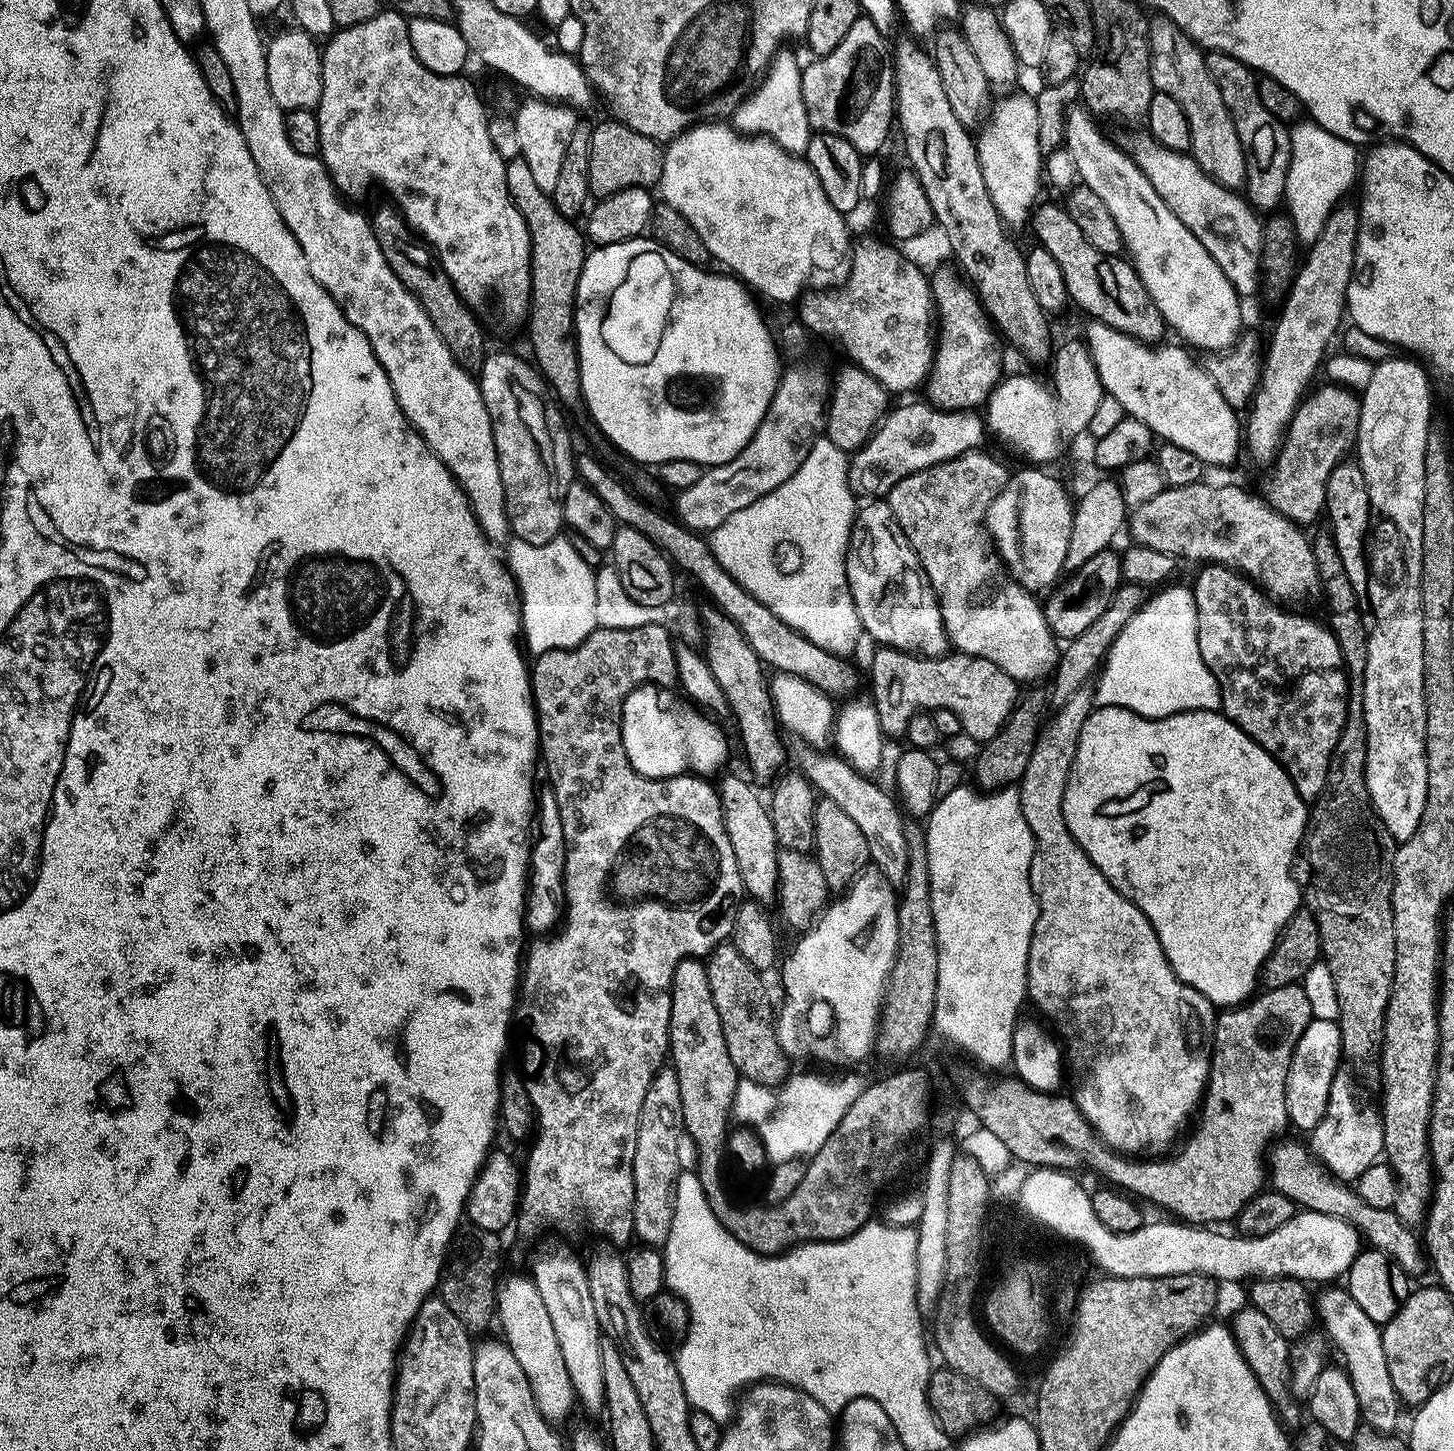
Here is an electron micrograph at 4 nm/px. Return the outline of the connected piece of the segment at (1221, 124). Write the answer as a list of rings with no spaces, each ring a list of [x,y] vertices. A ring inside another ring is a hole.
[[[1160,22],[1156,33],[1151,33],[1152,77],[1157,92],[1170,94],[1182,108],[1190,124],[1190,153],[1197,166],[1217,184],[1229,190],[1240,190],[1247,185],[1250,175],[1250,156],[1234,126],[1234,118],[1222,98],[1222,90],[1210,78],[1206,56],[1173,24]]]

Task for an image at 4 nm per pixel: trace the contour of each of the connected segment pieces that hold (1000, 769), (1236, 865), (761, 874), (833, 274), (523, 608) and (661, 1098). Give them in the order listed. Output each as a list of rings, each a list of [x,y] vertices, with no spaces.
[[[1034,686],[1030,692],[1025,691],[1021,697],[1020,703],[1017,704],[1017,710],[1014,715],[1008,720],[1006,727],[995,736],[991,742],[984,746],[981,758],[974,764],[974,770],[976,770],[976,782],[977,787],[986,792],[997,791],[998,789],[1003,790],[1007,787],[1011,787],[1016,783],[1019,783],[1024,779],[1025,772],[1030,764],[1030,760],[1035,751],[1035,746],[1042,732],[1042,720],[1044,718],[1044,710],[1049,707],[1050,694],[1049,691],[1042,686]]]
[[[1097,707],[1086,722],[1085,729],[1082,730],[1077,746],[1076,760],[1073,762],[1072,773],[1069,775],[1064,806],[1066,823],[1070,828],[1070,834],[1077,840],[1078,846],[1082,846],[1082,850],[1089,858],[1096,861],[1098,870],[1102,870],[1102,874],[1111,882],[1114,890],[1121,892],[1127,900],[1134,902],[1138,906],[1138,910],[1142,910],[1142,914],[1146,914],[1146,918],[1154,926],[1154,930],[1162,942],[1162,950],[1166,954],[1166,958],[1170,962],[1170,966],[1174,970],[1176,977],[1183,984],[1188,984],[1194,990],[1198,990],[1198,994],[1205,996],[1205,998],[1220,1010],[1238,1008],[1241,1004],[1246,1004],[1249,1000],[1253,999],[1258,992],[1256,987],[1260,984],[1260,967],[1263,964],[1265,967],[1271,961],[1272,952],[1275,951],[1276,945],[1279,943],[1281,936],[1292,920],[1292,908],[1296,908],[1296,884],[1292,884],[1292,880],[1288,880],[1288,860],[1292,860],[1292,848],[1296,848],[1296,840],[1300,840],[1300,828],[1310,828],[1309,805],[1298,794],[1298,790],[1293,786],[1292,780],[1285,774],[1283,766],[1270,753],[1259,748],[1237,724],[1233,724],[1227,716],[1220,712],[1183,712],[1165,720],[1146,720],[1142,716],[1136,716],[1132,712],[1125,711],[1124,708]]]
[[[728,776],[724,780],[724,785],[719,785],[720,801],[724,807],[724,821],[726,830],[730,834],[730,846],[734,846],[734,855],[738,858],[738,870],[742,874],[744,891],[755,903],[765,906],[771,905],[772,900],[777,899],[780,891],[780,853],[782,851],[778,842],[778,834],[774,830],[772,813],[769,805],[760,801],[760,796],[743,780],[740,776]]]
[[[724,122],[693,126],[667,145],[664,176],[658,187],[658,192],[664,195],[663,203],[678,210],[678,214],[698,230],[713,261],[721,260],[726,267],[733,268],[728,270],[749,289],[760,291],[776,304],[795,305],[809,286],[824,290],[829,286],[845,285],[852,275],[854,236],[848,233],[845,213],[830,206],[807,159],[793,158],[768,138],[743,140],[728,127]]]
[[[567,538],[550,542],[546,546],[530,546],[525,540],[516,540],[512,548],[510,571],[518,589],[518,616],[522,621],[522,640],[527,651],[539,658],[551,652],[569,652],[577,648],[600,627],[598,622],[598,590],[596,572],[584,561],[584,556]]]
[[[675,1082],[652,1084],[639,1120],[638,1147],[634,1158],[635,1237],[657,1250],[668,1244],[676,1213],[676,1184],[682,1171],[680,1156],[684,1132],[681,1119],[681,1087]]]

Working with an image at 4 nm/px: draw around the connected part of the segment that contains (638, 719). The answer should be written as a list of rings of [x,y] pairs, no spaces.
[[[645,686],[632,692],[624,703],[624,754],[628,757],[633,772],[646,780],[670,780],[674,776],[688,773],[701,778],[712,778],[712,775],[728,760],[728,740],[716,724],[711,724],[704,716],[688,717],[684,712],[671,712],[660,701],[661,689],[656,686]]]

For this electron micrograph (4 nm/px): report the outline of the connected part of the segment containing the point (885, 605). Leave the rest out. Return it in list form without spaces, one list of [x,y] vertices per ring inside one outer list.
[[[875,499],[857,511],[846,558],[846,574],[854,606],[858,610],[860,627],[867,635],[869,632],[877,640],[877,645],[896,648],[899,652],[911,652],[925,658],[947,657],[950,652],[950,641],[948,631],[944,628],[944,615],[940,603],[932,589],[932,582],[922,571],[918,554],[914,546],[910,546],[902,526],[898,526],[898,518],[894,518],[894,510],[888,505],[887,499]]]

